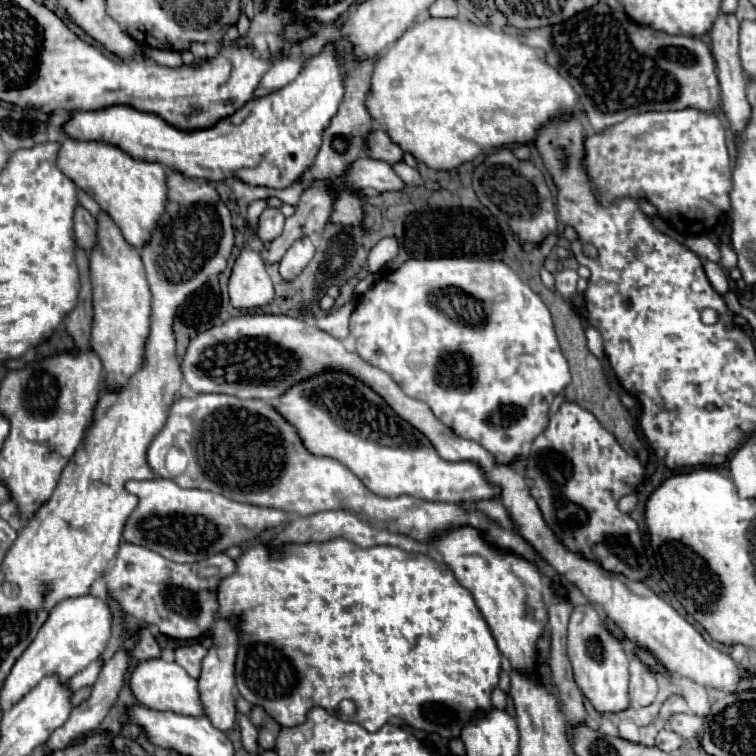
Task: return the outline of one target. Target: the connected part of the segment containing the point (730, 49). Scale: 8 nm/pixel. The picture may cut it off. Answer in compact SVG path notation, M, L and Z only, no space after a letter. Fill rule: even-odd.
M719 12L713 28L709 32L711 36L711 52L713 58L717 62L717 70L719 70L719 84L721 84L721 94L723 94L723 110L731 122L731 130L739 132L745 128L747 120L751 118L751 104L745 98L745 72L739 64L739 44L737 44L737 36L739 36L739 20L735 18L735 14L725 14Z

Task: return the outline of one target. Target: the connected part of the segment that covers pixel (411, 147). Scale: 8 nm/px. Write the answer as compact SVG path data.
M427 18L415 22L377 60L365 106L371 118L385 126L391 142L401 146L403 152L413 154L415 160L433 170L451 170L491 148L513 142L531 144L537 128L551 116L575 110L577 96L571 84L543 60L543 52L525 46L511 34L467 20Z

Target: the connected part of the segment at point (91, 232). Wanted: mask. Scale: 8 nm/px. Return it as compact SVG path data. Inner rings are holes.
M81 204L75 208L73 214L73 228L75 228L75 240L81 248L85 248L87 252L95 246L95 218L89 214L89 210L85 210Z

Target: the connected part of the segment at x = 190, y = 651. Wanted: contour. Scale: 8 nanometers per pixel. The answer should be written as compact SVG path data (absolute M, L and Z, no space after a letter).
M189 644L189 646L179 646L175 650L175 662L187 670L189 676L199 678L201 674L201 660L207 654L207 650L201 644Z

